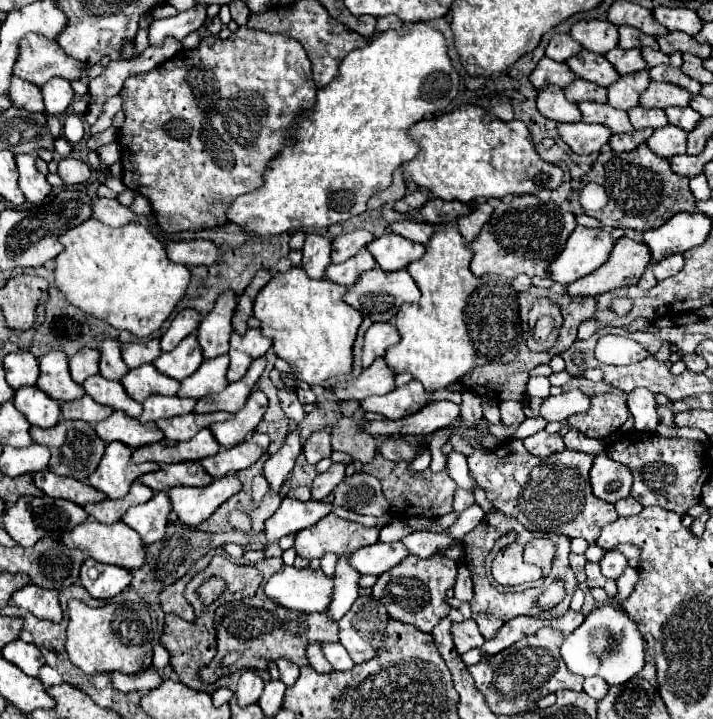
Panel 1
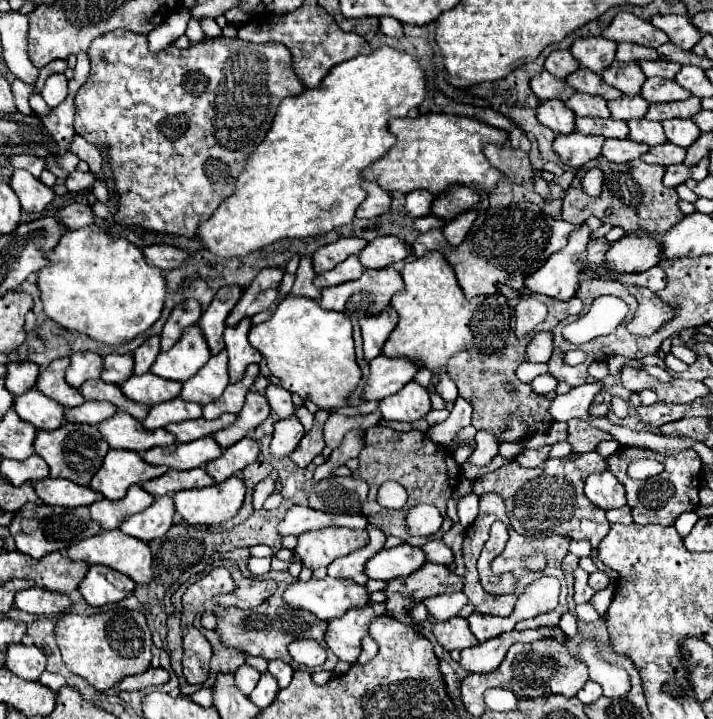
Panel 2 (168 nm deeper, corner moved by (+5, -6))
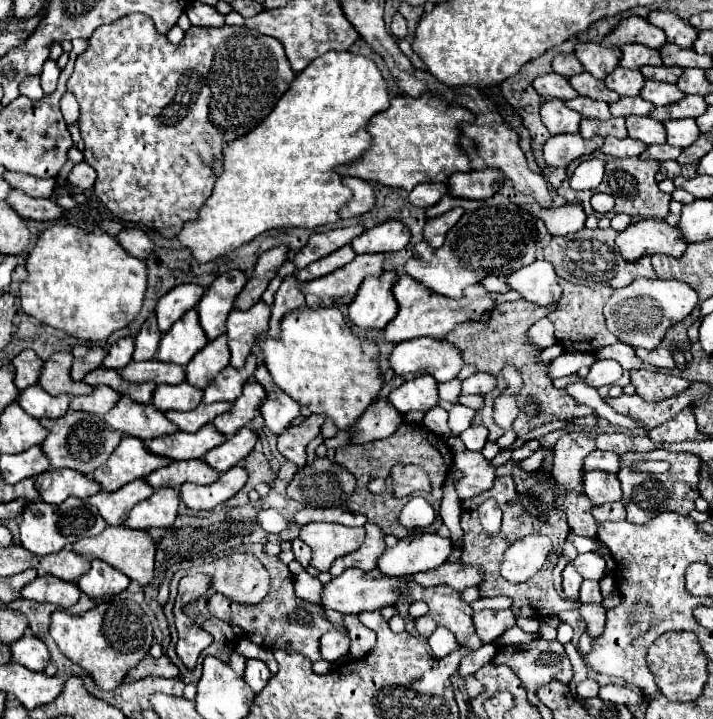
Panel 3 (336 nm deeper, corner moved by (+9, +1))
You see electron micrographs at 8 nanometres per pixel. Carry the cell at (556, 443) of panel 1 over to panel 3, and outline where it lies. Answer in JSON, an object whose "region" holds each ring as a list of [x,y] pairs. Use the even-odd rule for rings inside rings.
{"region":[[[533,439],[533,441],[527,441],[527,443],[525,443],[523,447],[519,447],[519,449],[513,449],[511,457],[513,457],[515,461],[523,461],[523,459],[531,457],[535,449],[539,449],[539,441],[537,441],[537,439]]]}

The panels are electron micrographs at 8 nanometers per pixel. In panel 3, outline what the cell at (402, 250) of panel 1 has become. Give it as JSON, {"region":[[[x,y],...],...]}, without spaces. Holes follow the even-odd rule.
{"region":[[[385,221],[353,239],[355,253],[391,253],[401,251],[409,243],[409,229],[399,221]]]}

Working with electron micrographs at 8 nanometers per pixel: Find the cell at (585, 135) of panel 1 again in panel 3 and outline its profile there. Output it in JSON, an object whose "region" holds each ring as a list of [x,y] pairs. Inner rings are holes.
{"region":[[[579,133],[575,135],[553,135],[543,147],[543,155],[547,165],[553,167],[567,167],[573,159],[581,155],[589,155],[595,149],[599,149],[603,143],[601,135],[595,135],[591,139],[583,139]]]}

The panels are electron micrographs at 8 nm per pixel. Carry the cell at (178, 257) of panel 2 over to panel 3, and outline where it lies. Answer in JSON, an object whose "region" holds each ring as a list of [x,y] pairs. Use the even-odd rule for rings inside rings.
{"region":[[[125,229],[115,239],[137,259],[147,259],[155,251],[151,237],[147,237],[147,233],[141,229]]]}

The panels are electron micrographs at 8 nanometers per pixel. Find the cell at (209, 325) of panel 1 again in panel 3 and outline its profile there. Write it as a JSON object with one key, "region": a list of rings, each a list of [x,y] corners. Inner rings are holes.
{"region":[[[229,271],[217,277],[217,281],[213,281],[213,285],[201,297],[197,311],[201,327],[209,341],[225,333],[225,319],[233,309],[233,301],[241,293],[245,283],[247,277],[243,271]]]}

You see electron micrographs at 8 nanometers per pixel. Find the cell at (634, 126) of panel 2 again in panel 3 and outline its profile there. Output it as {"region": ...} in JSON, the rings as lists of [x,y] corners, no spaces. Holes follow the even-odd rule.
{"region":[[[639,115],[627,117],[627,131],[629,131],[631,139],[639,139],[645,145],[665,143],[665,127],[663,127],[663,123],[651,119],[651,117],[639,117]]]}

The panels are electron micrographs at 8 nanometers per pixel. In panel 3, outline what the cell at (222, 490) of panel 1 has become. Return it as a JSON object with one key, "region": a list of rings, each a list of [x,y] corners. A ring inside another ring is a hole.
{"region":[[[233,467],[211,485],[195,485],[195,483],[183,483],[179,489],[181,503],[193,511],[207,511],[213,509],[233,495],[237,495],[247,481],[247,471],[243,467]]]}

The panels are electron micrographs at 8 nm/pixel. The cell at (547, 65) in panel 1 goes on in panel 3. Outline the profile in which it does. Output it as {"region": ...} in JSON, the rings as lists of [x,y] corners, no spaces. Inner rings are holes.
{"region":[[[547,73],[547,75],[539,75],[535,81],[533,81],[533,87],[535,91],[549,99],[549,97],[557,97],[557,99],[573,99],[577,97],[577,91],[569,85],[569,81],[557,73]]]}

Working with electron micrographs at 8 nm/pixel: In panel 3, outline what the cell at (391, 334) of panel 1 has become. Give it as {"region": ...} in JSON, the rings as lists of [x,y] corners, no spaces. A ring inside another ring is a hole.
{"region":[[[385,271],[381,277],[367,277],[349,305],[349,319],[363,329],[381,331],[397,313],[397,301],[391,293],[395,273]]]}

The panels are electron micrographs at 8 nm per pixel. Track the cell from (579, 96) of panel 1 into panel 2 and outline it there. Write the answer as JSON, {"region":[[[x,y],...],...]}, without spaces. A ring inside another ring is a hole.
{"region":[[[575,92],[567,102],[565,102],[577,116],[599,116],[599,118],[609,118],[609,108],[607,102],[599,96],[591,96],[591,94],[581,94]]]}

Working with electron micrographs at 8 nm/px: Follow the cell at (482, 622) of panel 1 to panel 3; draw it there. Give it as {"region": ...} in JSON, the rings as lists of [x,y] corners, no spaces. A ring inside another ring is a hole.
{"region":[[[483,609],[473,613],[473,623],[477,629],[477,635],[483,643],[493,643],[505,629],[516,625],[516,618],[510,609],[494,611]]]}

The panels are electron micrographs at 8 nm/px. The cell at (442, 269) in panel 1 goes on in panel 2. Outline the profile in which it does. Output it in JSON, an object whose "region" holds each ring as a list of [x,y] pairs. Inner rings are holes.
{"region":[[[427,252],[423,258],[403,264],[403,292],[393,296],[391,306],[399,314],[399,324],[383,346],[385,356],[407,356],[423,362],[433,374],[441,374],[447,360],[461,350],[499,352],[509,330],[509,306],[501,294],[467,300],[457,284],[453,268],[441,252]]]}

